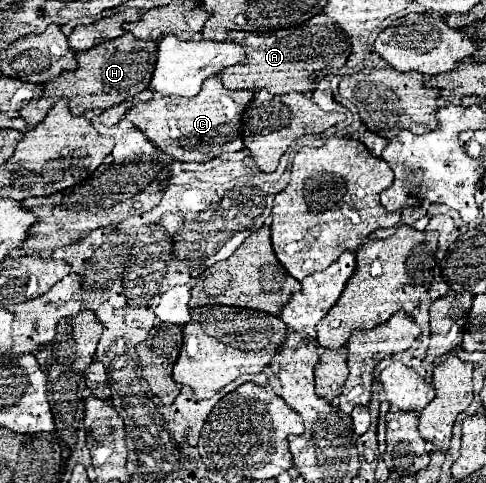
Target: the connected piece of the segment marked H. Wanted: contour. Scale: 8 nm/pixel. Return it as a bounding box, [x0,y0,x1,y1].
[20,33,158,127]

